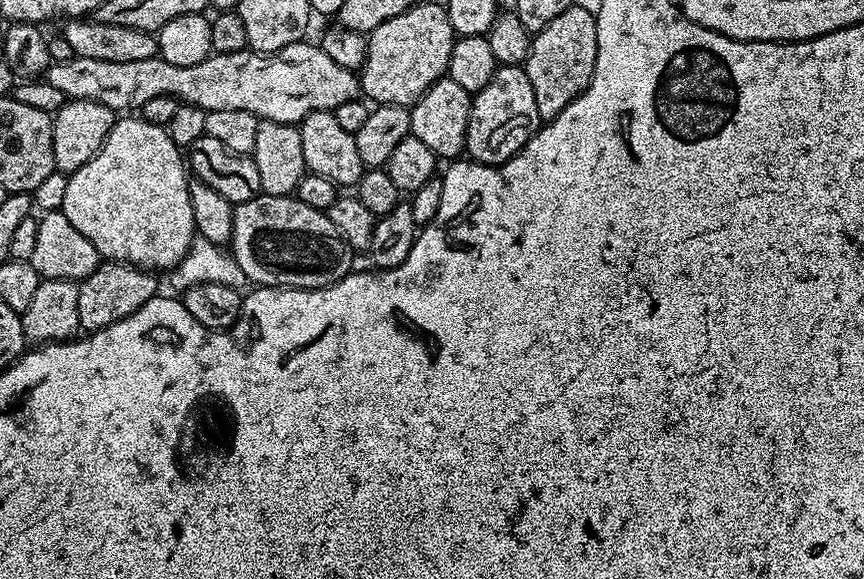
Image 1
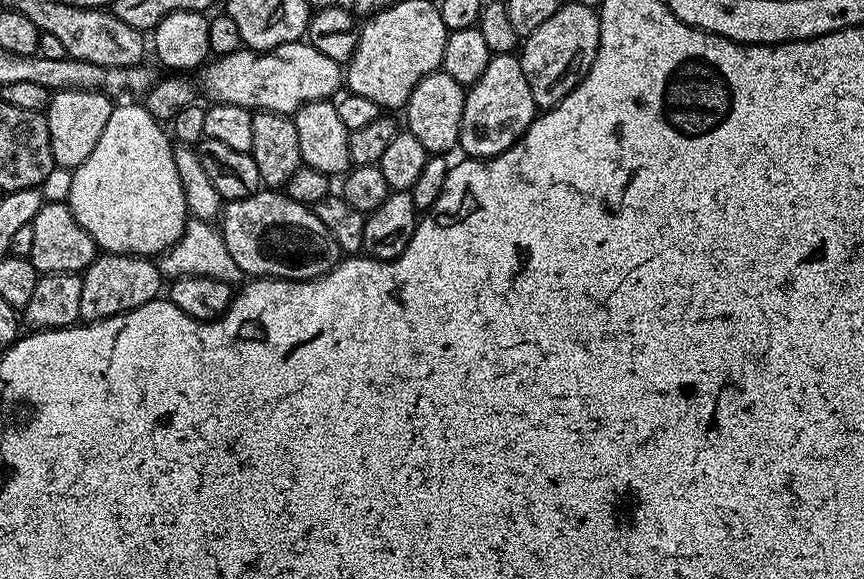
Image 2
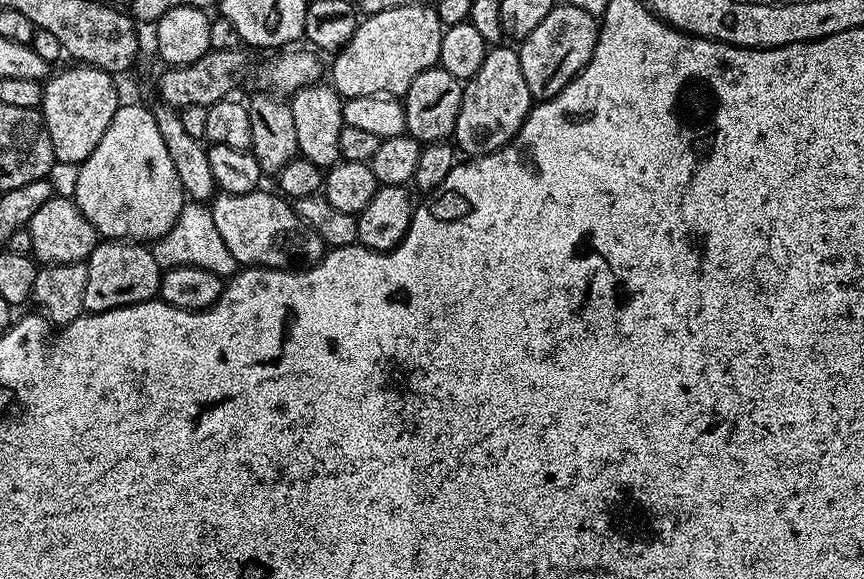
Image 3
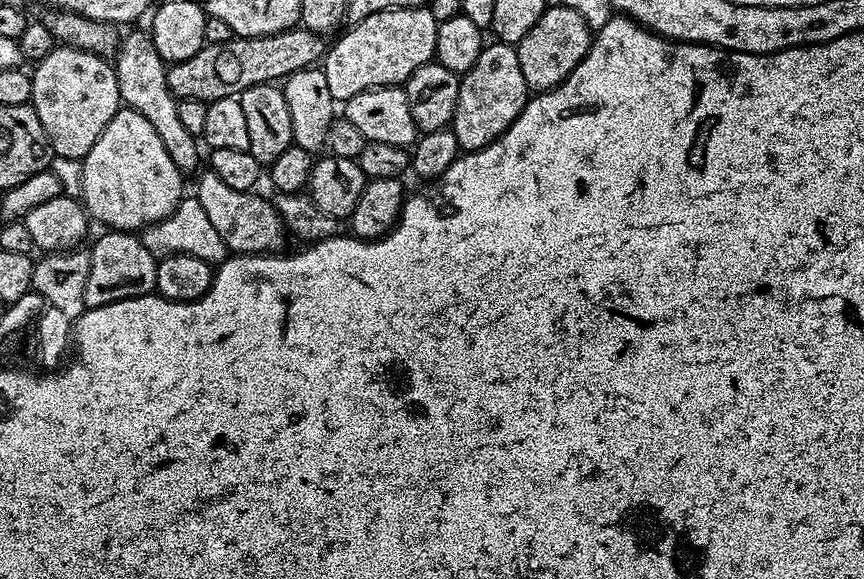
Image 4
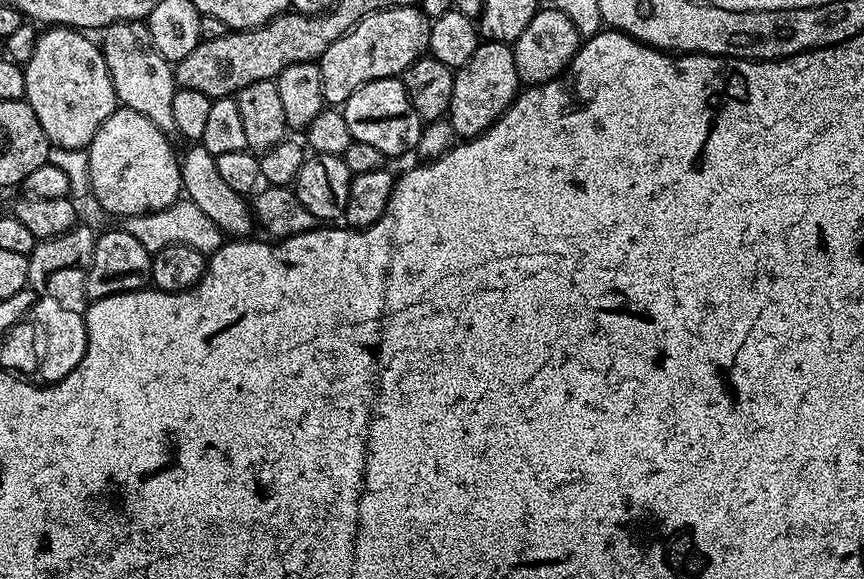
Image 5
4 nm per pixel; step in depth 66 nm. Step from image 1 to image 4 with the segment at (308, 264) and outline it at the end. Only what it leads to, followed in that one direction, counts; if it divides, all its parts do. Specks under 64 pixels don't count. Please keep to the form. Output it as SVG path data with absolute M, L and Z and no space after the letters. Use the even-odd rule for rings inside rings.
M210 170L201 171L196 178L194 196L202 204L203 210L206 210L211 225L218 230L229 253L258 256L276 254L283 249L280 247L286 241L284 223L271 199L263 200L256 196L255 191L230 190L230 186L226 186L226 182L222 182L222 178L218 178L218 174Z

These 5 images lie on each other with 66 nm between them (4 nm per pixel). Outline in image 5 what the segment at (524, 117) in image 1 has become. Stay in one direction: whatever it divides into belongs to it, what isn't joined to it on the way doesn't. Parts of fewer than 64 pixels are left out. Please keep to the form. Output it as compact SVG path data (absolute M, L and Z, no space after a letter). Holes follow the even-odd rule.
M489 39L474 50L474 58L466 66L455 69L454 94L450 94L447 119L454 126L457 137L480 136L512 105L522 85L518 66L514 66L512 45Z

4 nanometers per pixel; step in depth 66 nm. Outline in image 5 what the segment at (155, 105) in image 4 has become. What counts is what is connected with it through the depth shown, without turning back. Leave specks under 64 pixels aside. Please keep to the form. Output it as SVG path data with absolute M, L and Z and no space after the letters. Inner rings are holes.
M123 20L108 25L103 29L102 36L104 61L110 70L110 82L114 82L117 101L123 107L142 114L142 118L150 118L150 122L154 122L158 130L166 134L175 133L174 94L178 87L176 74L170 61L158 54L158 46L154 46L154 38L150 38L147 23Z

